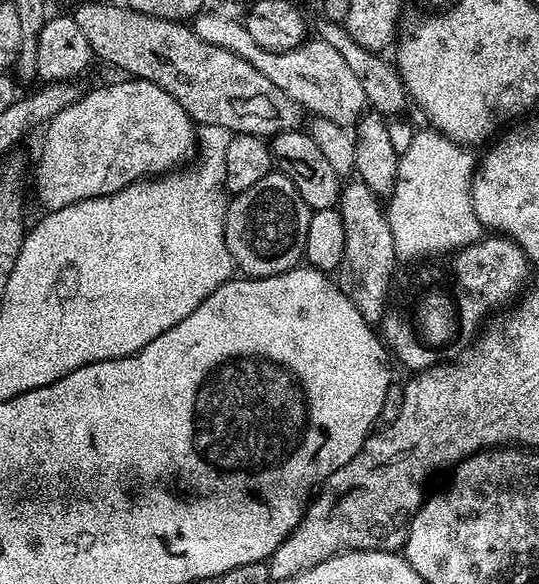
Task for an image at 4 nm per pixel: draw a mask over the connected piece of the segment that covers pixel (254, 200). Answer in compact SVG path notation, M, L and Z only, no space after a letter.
M272 172L244 192L233 195L226 207L226 243L235 267L251 278L267 278L295 269L304 258L304 240L312 211L296 192L292 180Z

